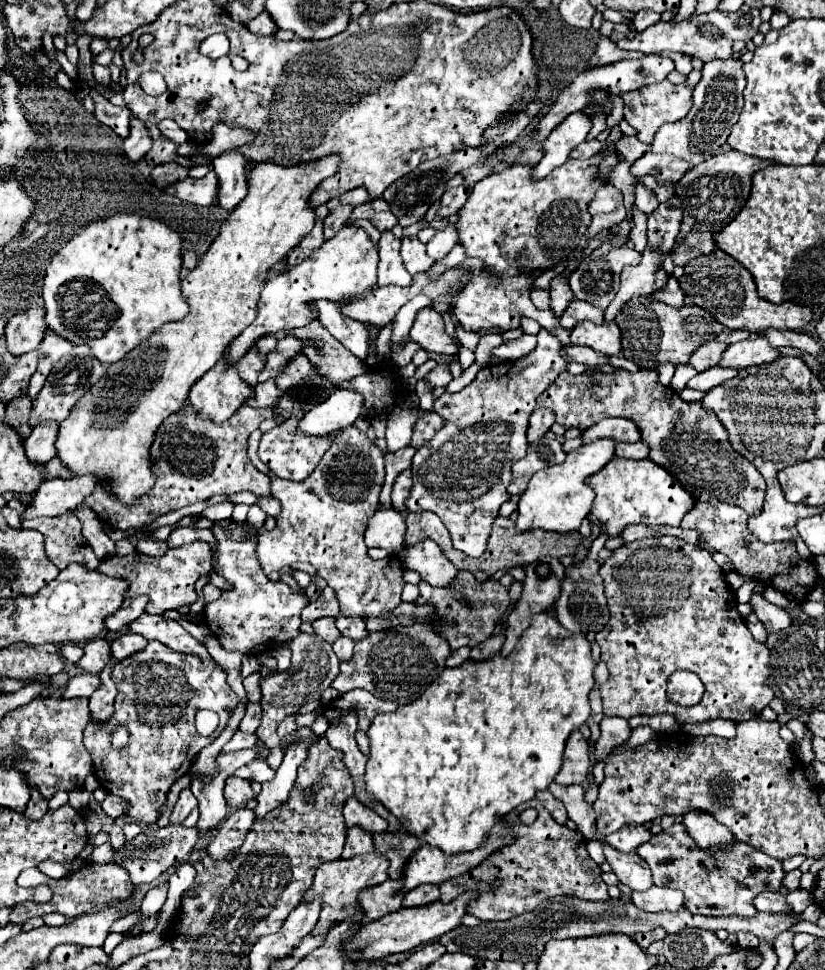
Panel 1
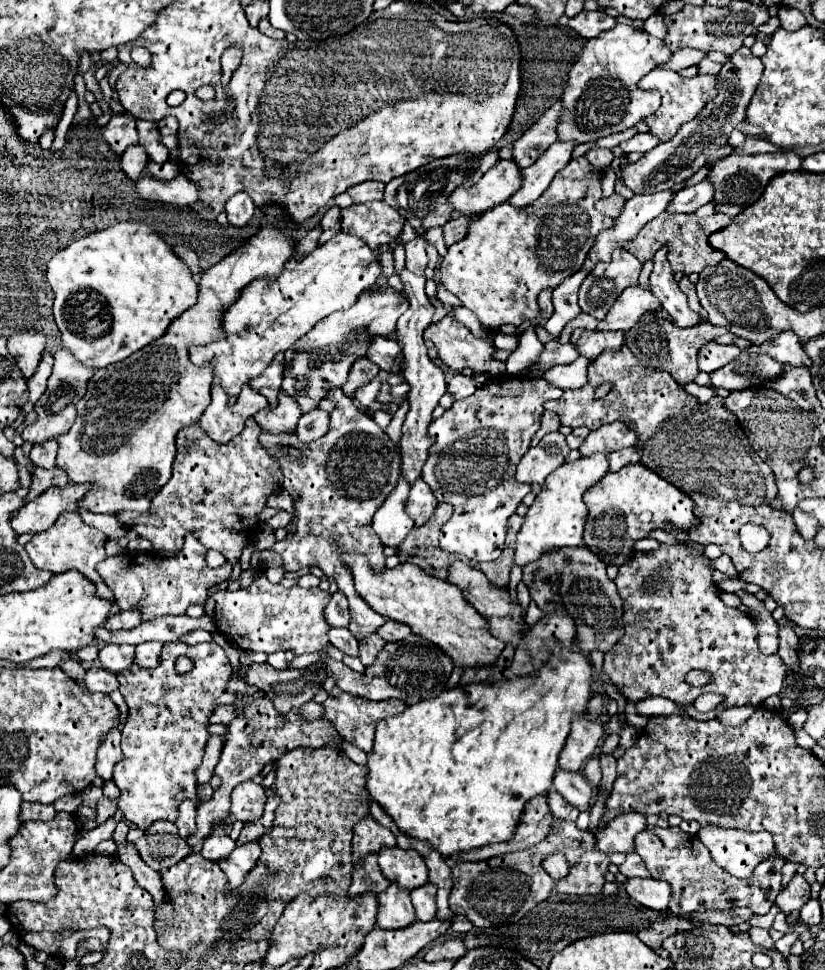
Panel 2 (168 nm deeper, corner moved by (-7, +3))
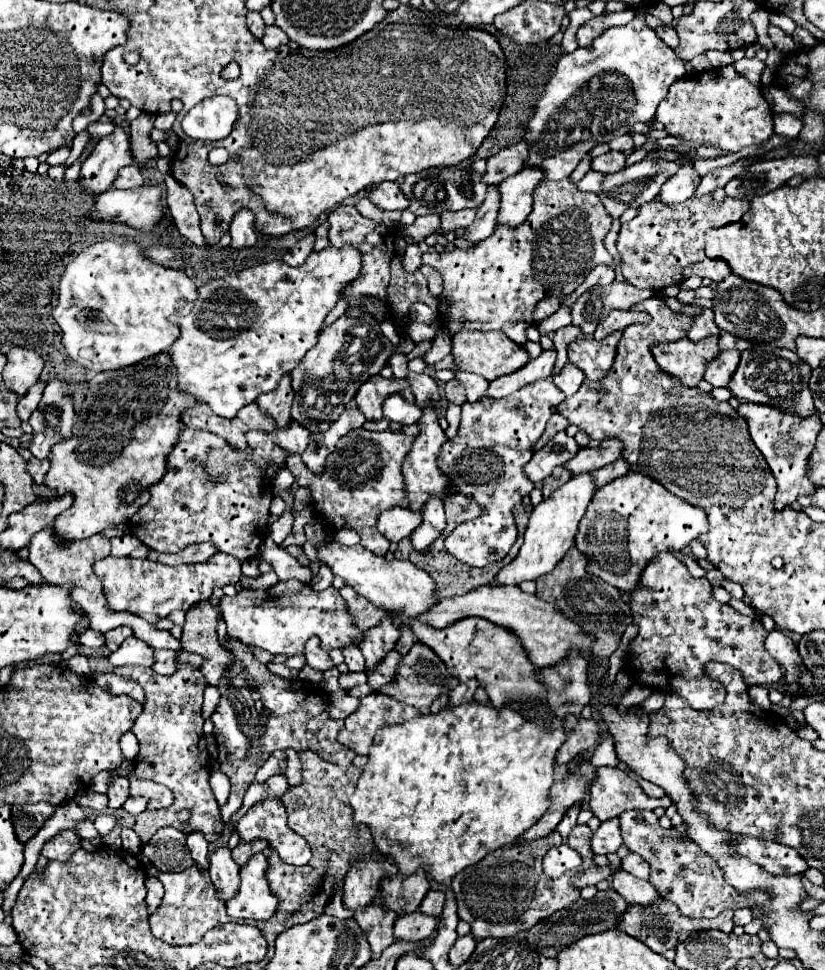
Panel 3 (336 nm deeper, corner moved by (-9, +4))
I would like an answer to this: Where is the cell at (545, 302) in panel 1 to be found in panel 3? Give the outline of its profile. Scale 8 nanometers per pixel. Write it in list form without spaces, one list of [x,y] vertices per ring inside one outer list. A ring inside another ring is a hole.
[[[546,297],[542,301],[536,303],[536,309],[534,309],[534,321],[542,321],[546,319],[548,315],[552,315],[554,311],[558,311],[560,303],[558,303],[558,297]]]

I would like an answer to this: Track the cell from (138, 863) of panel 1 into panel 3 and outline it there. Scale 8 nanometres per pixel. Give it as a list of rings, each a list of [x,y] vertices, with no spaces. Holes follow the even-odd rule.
[[[228,639],[226,649],[236,655],[236,663],[224,673],[218,689],[222,693],[220,703],[212,715],[214,737],[218,745],[218,763],[220,771],[230,777],[230,797],[226,805],[220,807],[222,823],[228,823],[230,817],[242,807],[242,797],[248,785],[254,781],[256,771],[276,749],[294,749],[294,751],[316,751],[322,759],[348,765],[356,757],[354,751],[340,745],[336,735],[344,727],[344,721],[330,719],[328,699],[306,691],[300,681],[288,681],[272,675],[266,665],[258,663],[252,653],[238,641]]]

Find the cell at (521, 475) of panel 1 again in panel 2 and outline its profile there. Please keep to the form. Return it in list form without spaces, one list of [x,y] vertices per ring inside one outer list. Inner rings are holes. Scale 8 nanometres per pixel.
[[[560,432],[546,434],[536,448],[530,448],[526,456],[520,460],[516,478],[522,484],[544,484],[546,476],[554,472],[564,458],[568,456],[570,448],[566,444],[566,436]]]

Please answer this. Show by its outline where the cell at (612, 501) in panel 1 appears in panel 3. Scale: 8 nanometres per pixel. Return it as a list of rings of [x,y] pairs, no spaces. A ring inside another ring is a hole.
[[[630,471],[624,477],[596,489],[580,529],[576,533],[576,547],[588,559],[588,571],[620,591],[632,591],[648,559],[660,551],[684,549],[690,541],[708,533],[706,513],[672,495],[654,479]]]

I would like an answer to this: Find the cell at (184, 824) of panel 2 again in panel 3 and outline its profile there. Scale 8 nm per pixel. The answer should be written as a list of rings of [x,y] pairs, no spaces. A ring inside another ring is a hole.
[[[190,831],[186,845],[190,849],[192,859],[200,867],[208,867],[208,841],[204,839],[204,835],[200,835],[200,831]]]

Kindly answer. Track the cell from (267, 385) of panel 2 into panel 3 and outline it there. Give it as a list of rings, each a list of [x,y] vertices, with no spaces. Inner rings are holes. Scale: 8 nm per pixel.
[[[286,375],[284,379],[280,379],[276,391],[270,391],[270,393],[264,393],[260,395],[256,401],[258,405],[262,407],[262,411],[268,411],[276,425],[282,429],[290,423],[290,405],[292,405],[292,397],[294,397],[294,391],[290,387],[290,375]]]

